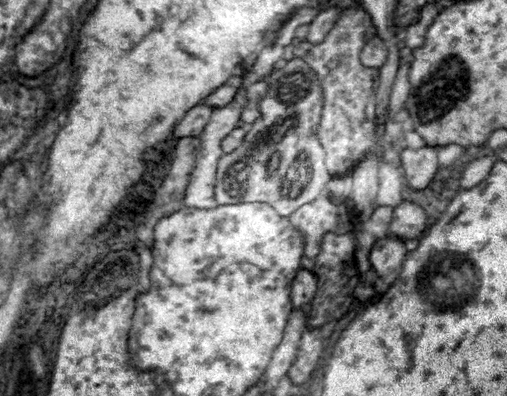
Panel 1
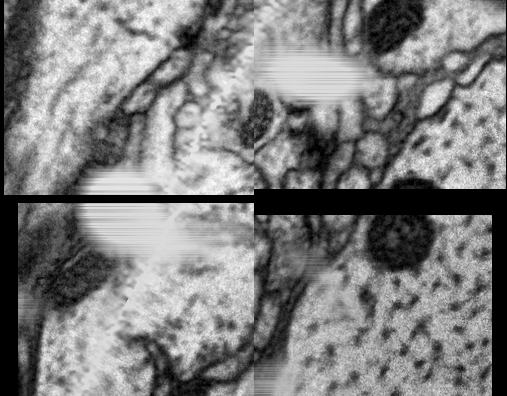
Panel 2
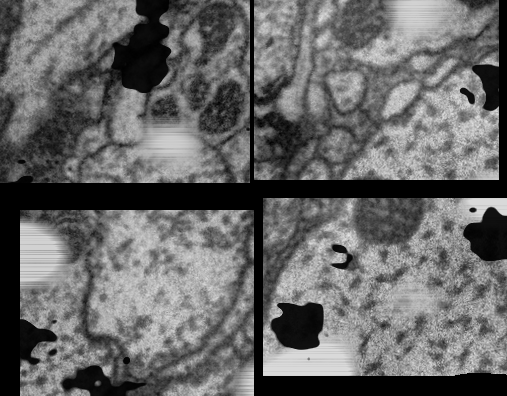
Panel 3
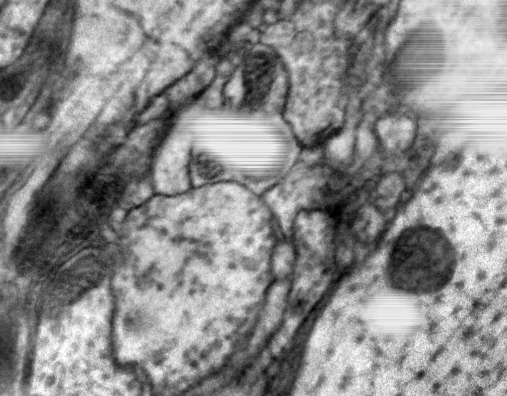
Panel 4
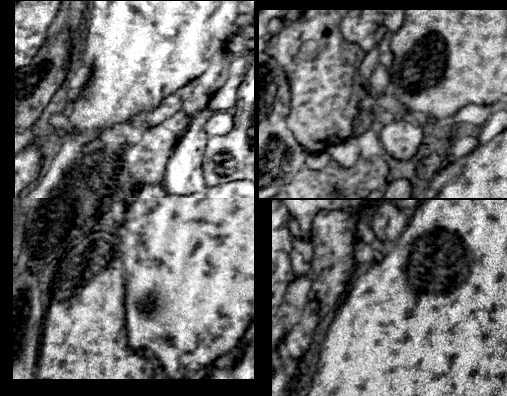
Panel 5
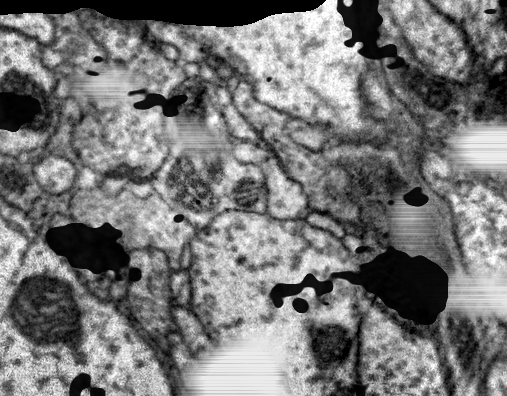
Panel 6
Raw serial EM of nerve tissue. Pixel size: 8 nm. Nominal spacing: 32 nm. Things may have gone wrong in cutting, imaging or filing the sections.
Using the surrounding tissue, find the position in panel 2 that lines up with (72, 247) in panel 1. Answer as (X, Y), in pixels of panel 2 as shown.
(45, 241)

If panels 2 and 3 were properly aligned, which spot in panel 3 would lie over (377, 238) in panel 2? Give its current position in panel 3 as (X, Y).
(368, 208)

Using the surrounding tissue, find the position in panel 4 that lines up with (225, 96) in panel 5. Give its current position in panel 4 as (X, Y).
(211, 96)

